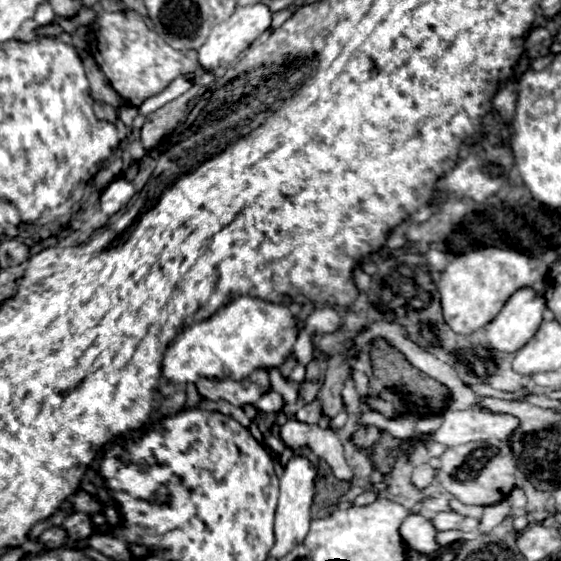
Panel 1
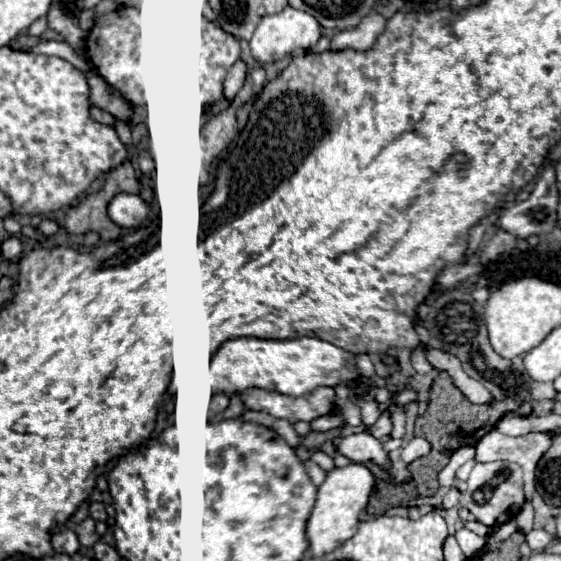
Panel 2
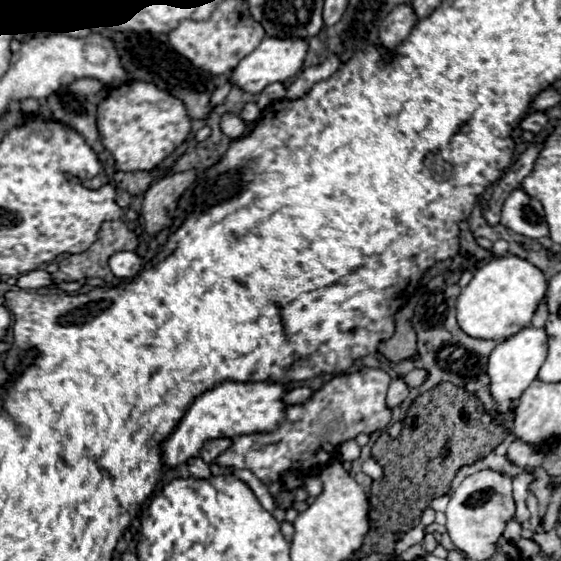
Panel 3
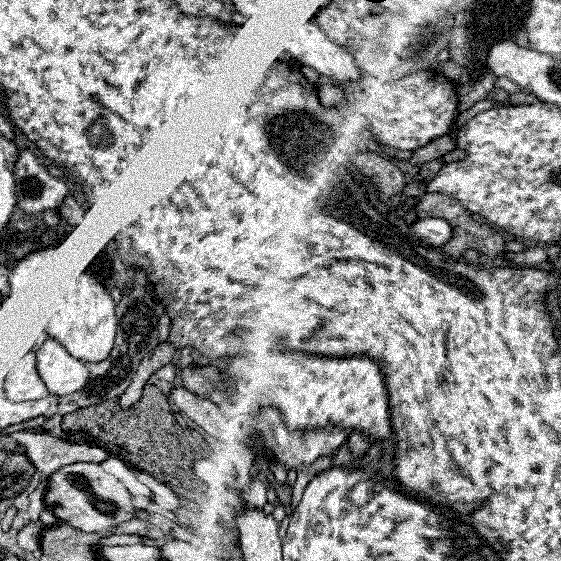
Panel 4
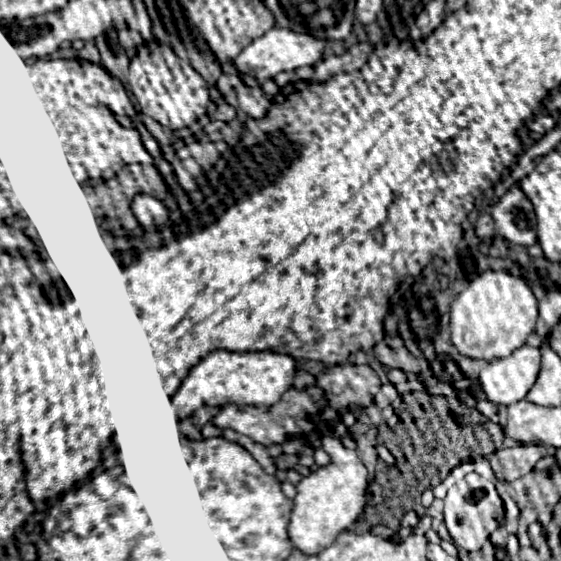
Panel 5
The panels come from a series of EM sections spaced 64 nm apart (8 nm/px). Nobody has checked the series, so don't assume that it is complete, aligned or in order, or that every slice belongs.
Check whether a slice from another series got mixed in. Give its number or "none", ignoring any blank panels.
none

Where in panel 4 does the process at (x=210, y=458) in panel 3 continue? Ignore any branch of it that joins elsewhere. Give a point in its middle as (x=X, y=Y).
(x=359, y=446)

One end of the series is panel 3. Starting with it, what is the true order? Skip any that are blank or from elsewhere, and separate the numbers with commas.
3, 5, 4, 2, 1

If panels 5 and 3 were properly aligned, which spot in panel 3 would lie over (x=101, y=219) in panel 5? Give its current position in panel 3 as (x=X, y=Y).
(x=82, y=277)

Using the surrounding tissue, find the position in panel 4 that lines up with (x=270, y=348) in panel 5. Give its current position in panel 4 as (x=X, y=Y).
(x=293, y=352)

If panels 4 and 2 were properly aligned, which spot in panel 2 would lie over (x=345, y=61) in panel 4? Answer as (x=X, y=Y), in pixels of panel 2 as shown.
(x=267, y=29)

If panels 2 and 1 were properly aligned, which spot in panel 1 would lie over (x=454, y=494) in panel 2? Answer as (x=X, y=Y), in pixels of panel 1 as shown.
(x=422, y=477)

